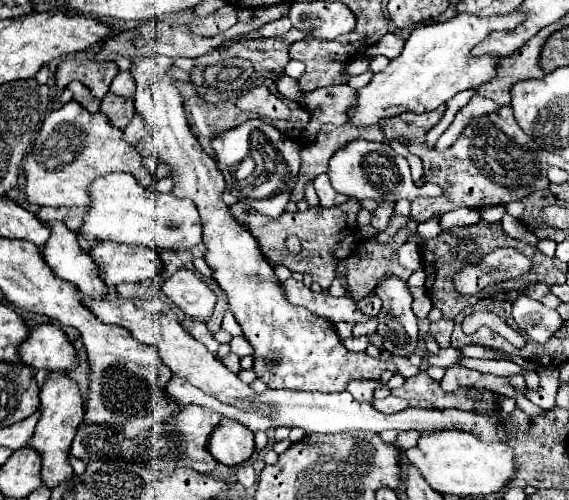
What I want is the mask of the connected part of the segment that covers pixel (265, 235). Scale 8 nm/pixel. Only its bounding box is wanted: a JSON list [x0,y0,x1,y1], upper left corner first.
[230,198,360,288]

